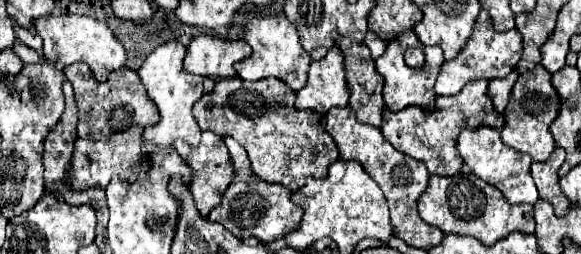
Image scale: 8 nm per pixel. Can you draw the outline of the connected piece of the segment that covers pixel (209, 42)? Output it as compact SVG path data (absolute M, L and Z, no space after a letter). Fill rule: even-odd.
M209 34L195 36L187 46L187 56L183 62L183 70L199 76L219 76L231 78L235 76L233 64L247 58L251 48L245 40L229 40L217 38Z

